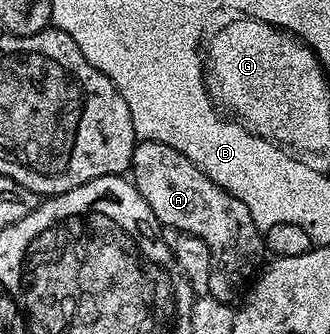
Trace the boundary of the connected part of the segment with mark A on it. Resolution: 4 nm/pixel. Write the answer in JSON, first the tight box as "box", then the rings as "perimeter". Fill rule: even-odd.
{"box":[130,142,265,303],"perimeter":[[[137,142],[130,178],[138,193],[142,193],[146,205],[150,205],[161,228],[168,230],[169,227],[169,232],[198,237],[206,249],[210,249],[212,264],[208,294],[223,303],[239,300],[257,274],[256,262],[265,254],[262,233],[254,225],[254,217],[250,217],[250,209],[246,209],[238,197],[210,181],[198,165],[178,153],[178,149],[170,149],[170,145]]]}

